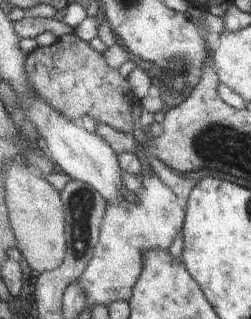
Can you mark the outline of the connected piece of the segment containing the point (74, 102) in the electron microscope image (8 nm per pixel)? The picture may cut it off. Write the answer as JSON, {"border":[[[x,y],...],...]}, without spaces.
{"border":[[[73,33],[64,34],[56,38],[54,45],[38,47],[27,54],[25,69],[34,93],[67,121],[73,122],[76,117],[87,115],[95,124],[132,135],[131,105],[135,101],[137,103],[137,99],[127,80],[116,69],[109,67],[89,42]]]}

